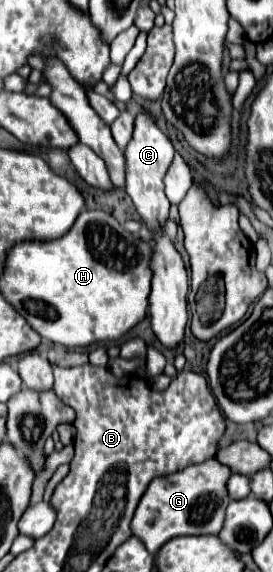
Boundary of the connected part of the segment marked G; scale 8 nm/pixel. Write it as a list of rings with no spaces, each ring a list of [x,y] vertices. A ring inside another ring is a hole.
[[[210,458],[202,464],[184,468],[182,472],[154,478],[132,518],[132,534],[144,542],[152,556],[162,548],[162,544],[176,536],[218,534],[224,522],[224,510],[230,504],[226,492],[226,480],[230,474],[228,466],[220,464],[216,458]]]

